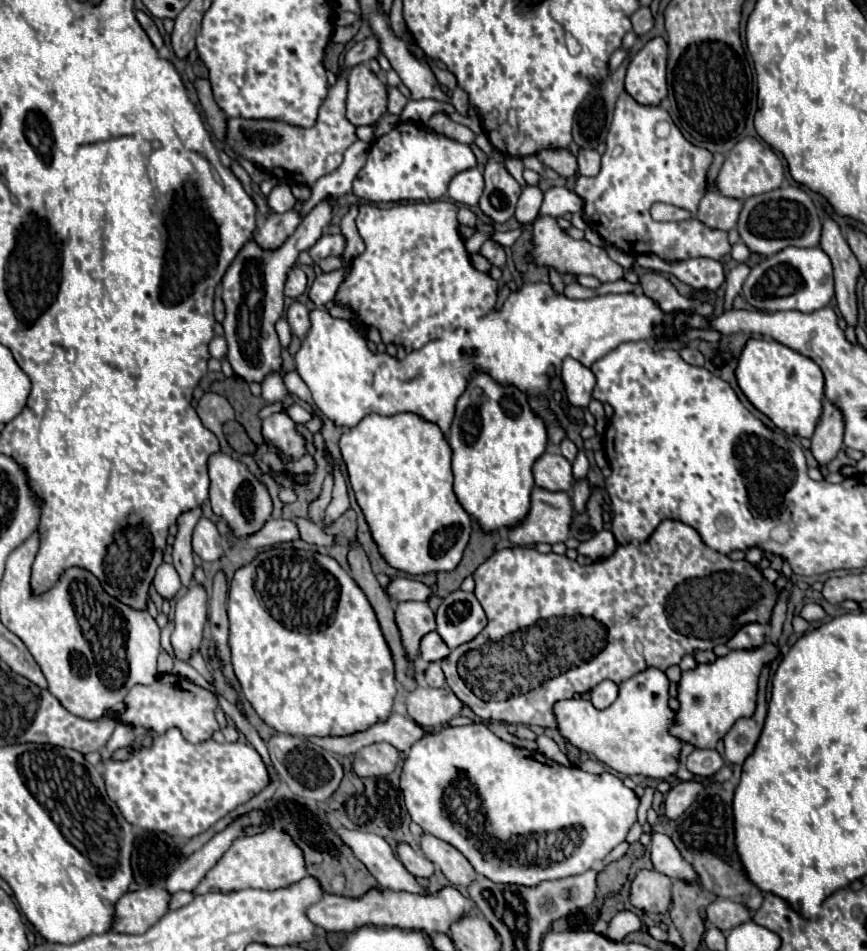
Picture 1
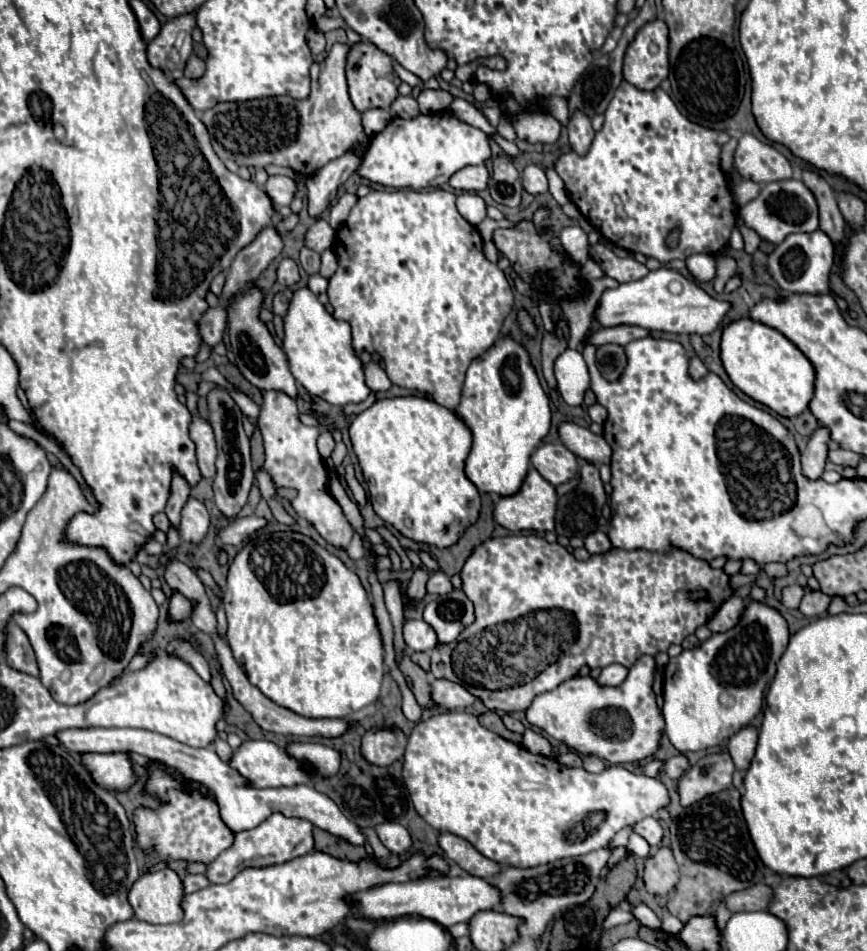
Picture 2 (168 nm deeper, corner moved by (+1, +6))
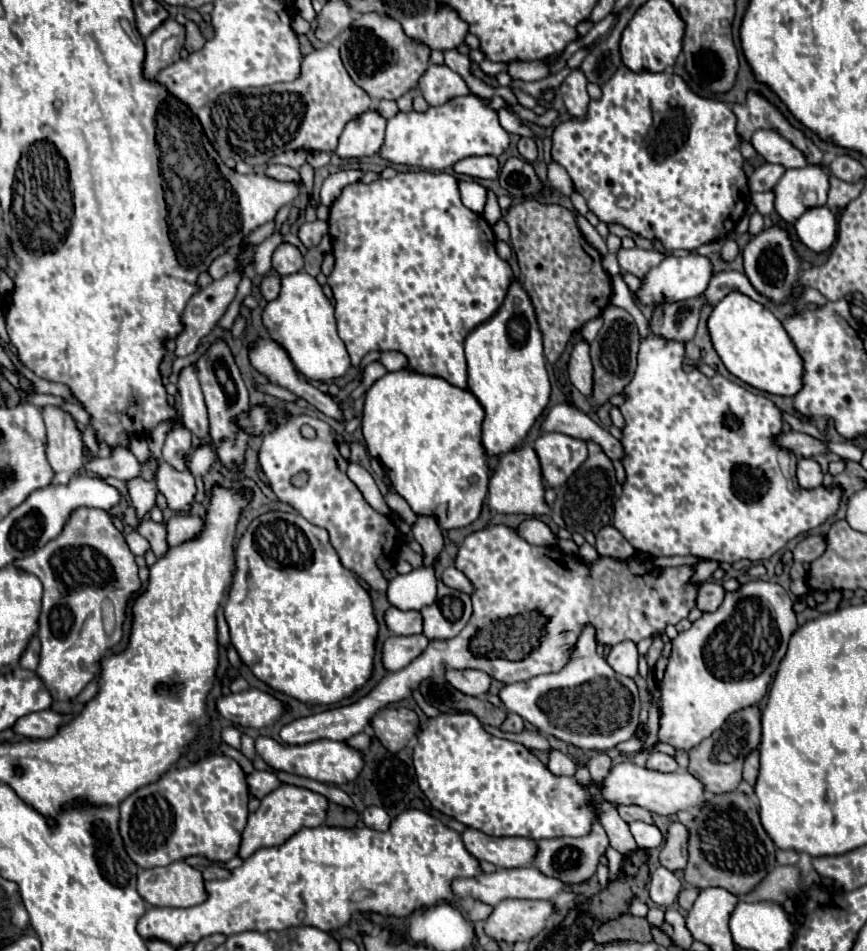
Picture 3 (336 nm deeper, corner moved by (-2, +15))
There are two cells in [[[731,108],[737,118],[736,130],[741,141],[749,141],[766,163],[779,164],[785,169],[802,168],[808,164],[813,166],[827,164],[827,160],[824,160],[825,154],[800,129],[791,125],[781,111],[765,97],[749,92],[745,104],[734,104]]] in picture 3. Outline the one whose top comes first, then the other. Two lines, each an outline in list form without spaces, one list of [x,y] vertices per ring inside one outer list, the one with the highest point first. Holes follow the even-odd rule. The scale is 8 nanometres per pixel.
[[[749,92],[745,104],[734,104],[731,108],[737,118],[736,130],[741,141],[750,141],[751,136],[758,130],[774,130],[800,150],[808,164],[827,164],[827,160],[824,160],[825,154],[800,129],[791,125],[781,111],[765,97]]]
[[[758,130],[751,136],[749,142],[766,163],[779,164],[785,169],[808,165],[804,154],[774,130]]]

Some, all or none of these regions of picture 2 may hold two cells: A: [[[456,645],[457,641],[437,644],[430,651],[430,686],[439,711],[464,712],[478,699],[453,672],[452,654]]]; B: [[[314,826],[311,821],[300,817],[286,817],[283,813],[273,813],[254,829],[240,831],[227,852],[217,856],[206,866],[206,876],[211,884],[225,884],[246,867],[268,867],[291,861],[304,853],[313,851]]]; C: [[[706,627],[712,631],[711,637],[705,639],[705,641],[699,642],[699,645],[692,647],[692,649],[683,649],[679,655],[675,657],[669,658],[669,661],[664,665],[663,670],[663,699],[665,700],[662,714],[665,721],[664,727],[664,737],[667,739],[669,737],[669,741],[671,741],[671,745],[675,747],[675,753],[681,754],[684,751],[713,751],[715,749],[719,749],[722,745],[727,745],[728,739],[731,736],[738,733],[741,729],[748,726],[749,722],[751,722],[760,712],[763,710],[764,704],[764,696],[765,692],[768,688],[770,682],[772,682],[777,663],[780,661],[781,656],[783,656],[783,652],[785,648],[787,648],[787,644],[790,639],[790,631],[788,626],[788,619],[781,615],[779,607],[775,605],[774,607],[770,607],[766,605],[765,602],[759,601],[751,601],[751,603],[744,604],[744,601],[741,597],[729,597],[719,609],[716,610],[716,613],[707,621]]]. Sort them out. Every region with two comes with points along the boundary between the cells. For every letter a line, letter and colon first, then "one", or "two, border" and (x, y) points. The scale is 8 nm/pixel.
A: two, border (431, 678), (447, 678), (459, 682)
B: one
C: two, border (744, 604), (738, 620), (730, 628), (722, 632), (712, 633)

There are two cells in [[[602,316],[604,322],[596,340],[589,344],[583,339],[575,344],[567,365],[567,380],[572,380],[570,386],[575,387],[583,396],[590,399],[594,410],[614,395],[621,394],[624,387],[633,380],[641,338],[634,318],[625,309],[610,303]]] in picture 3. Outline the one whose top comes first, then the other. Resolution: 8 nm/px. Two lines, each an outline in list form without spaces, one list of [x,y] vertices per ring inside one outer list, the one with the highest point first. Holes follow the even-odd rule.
[[[611,303],[602,313],[604,322],[596,340],[589,344],[590,359],[594,372],[594,387],[591,393],[591,406],[596,410],[616,394],[621,394],[624,387],[633,380],[637,368],[637,355],[641,335],[634,318],[625,309]]]
[[[583,339],[573,348],[567,365],[567,380],[572,380],[570,386],[575,387],[583,396],[591,399],[594,387],[594,372],[590,359],[589,343]]]

